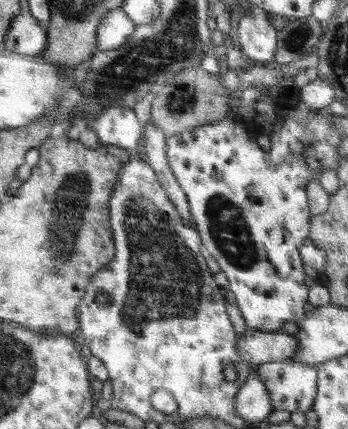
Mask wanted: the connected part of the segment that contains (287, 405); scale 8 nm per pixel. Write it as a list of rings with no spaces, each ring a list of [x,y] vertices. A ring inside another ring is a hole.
[[[295,360],[273,361],[264,363],[257,369],[260,381],[269,391],[271,404],[278,411],[302,411],[305,413],[313,407],[318,395],[318,368]]]

